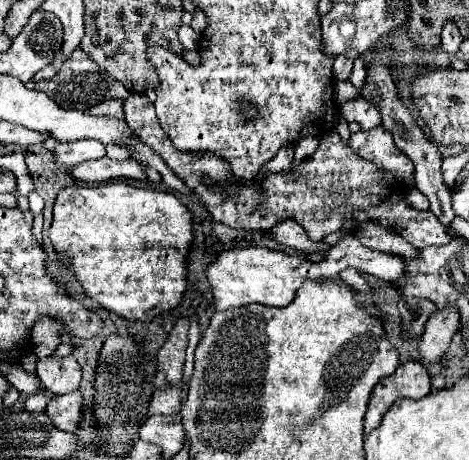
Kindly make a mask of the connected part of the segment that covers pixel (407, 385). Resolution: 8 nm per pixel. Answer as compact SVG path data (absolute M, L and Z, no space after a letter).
M408 361L402 363L392 375L380 379L372 389L368 411L364 417L364 433L368 435L376 425L380 425L384 413L392 407L396 399L422 399L430 393L430 375L424 363Z

